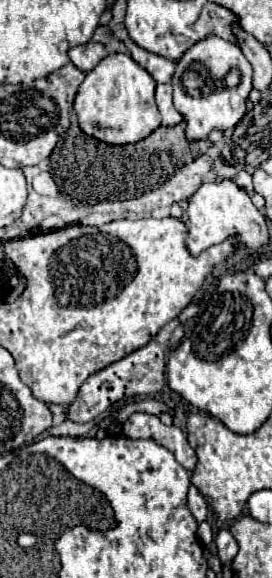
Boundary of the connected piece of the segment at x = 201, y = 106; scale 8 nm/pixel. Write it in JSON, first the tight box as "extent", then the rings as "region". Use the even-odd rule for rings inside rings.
{"extent":[171,36,251,140],"region":[[[207,36],[199,40],[179,58],[171,86],[175,108],[183,114],[187,122],[185,134],[189,140],[207,138],[213,128],[233,128],[243,118],[245,100],[251,92],[251,74],[251,64],[247,62],[239,46],[219,36]]]}

